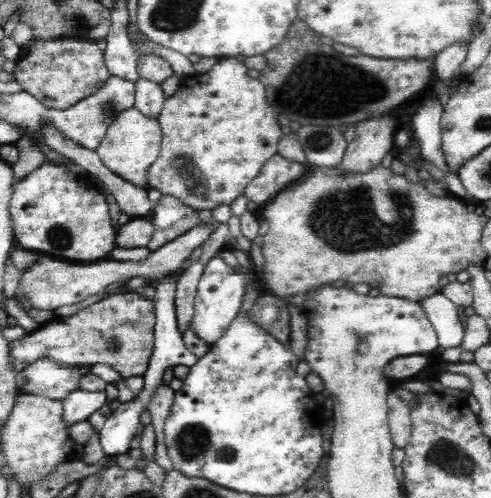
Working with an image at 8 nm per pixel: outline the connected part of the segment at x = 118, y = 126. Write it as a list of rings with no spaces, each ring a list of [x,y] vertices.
[[[136,107],[119,112],[108,125],[106,135],[97,154],[108,171],[132,185],[147,189],[147,170],[158,159],[161,150],[162,130],[156,117],[145,116]]]

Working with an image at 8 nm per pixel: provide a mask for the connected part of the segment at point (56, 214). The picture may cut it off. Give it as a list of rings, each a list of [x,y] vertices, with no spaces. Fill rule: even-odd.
[[[47,159],[38,170],[14,184],[9,212],[16,245],[54,260],[79,264],[99,262],[108,258],[115,245],[116,229],[112,229],[108,204],[97,184],[89,177],[75,174],[65,166],[55,165]]]

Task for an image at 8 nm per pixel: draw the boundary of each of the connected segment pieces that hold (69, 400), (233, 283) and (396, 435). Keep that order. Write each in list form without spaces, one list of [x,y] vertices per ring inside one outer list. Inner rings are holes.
[[[79,388],[73,390],[62,400],[64,427],[75,427],[80,422],[85,423],[88,416],[98,410],[107,400],[105,392],[88,392]]]
[[[219,254],[210,258],[204,266],[204,272],[202,272],[195,294],[191,328],[195,330],[197,336],[208,343],[208,346],[214,346],[214,343],[224,334],[230,322],[235,319],[240,310],[246,286],[248,284],[238,278],[237,272]]]
[[[394,390],[387,394],[387,405],[389,429],[394,446],[403,449],[411,437],[410,407],[394,393]]]

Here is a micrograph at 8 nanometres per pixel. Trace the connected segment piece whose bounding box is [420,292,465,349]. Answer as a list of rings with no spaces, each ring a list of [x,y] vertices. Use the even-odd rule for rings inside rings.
[[[441,292],[426,297],[420,303],[437,333],[438,344],[445,349],[460,345],[465,328],[458,315],[458,306]]]

